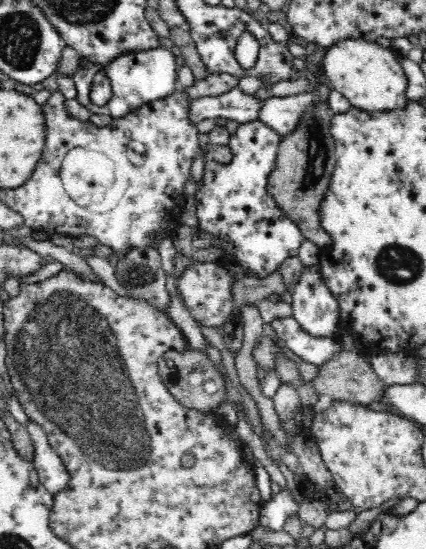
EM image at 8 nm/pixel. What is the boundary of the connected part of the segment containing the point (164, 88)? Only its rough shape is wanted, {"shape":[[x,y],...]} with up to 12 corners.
{"shape":[[174,49],[130,51],[104,67],[112,96],[90,98],[101,65],[72,77],[91,113],[126,117],[179,89]]}

